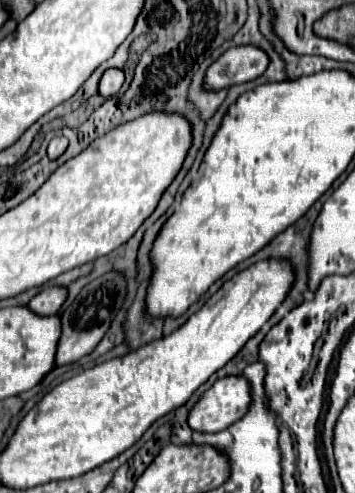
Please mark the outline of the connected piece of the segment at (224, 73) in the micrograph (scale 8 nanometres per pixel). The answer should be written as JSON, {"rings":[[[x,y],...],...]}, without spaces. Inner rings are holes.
{"rings":[[[239,45],[227,49],[217,61],[213,61],[203,79],[205,91],[219,91],[231,85],[257,79],[269,65],[267,55],[253,45]]]}

